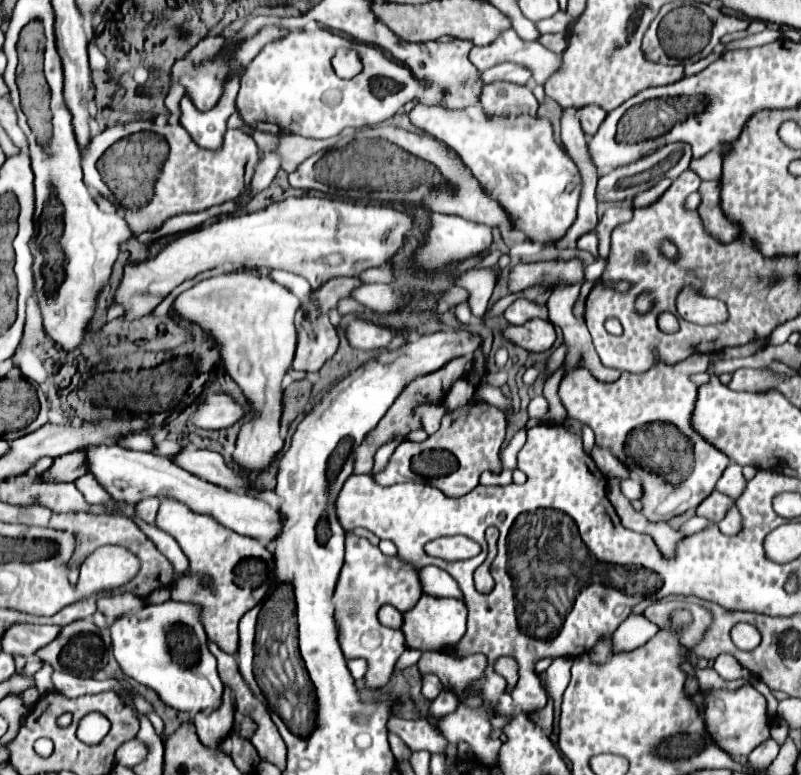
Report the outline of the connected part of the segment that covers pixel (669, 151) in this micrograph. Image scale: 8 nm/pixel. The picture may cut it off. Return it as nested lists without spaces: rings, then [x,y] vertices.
[[[674,142],[674,144],[666,144],[662,148],[658,148],[656,152],[642,156],[638,160],[634,160],[632,164],[614,168],[610,174],[606,174],[604,178],[600,178],[598,188],[596,188],[596,198],[598,202],[618,202],[618,200],[630,200],[632,194],[638,194],[642,190],[646,190],[648,186],[654,186],[658,180],[662,178],[670,178],[676,180],[688,166],[692,160],[692,150],[686,142]]]

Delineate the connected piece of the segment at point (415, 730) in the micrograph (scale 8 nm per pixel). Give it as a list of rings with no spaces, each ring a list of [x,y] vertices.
[[[390,718],[388,720],[388,730],[400,736],[412,752],[416,750],[428,750],[428,752],[438,752],[444,754],[446,740],[444,736],[424,720],[402,720],[402,718]]]

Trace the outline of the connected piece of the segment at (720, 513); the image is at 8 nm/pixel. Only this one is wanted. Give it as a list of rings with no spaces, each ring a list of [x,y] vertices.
[[[714,490],[714,492],[696,508],[696,516],[708,518],[710,522],[720,522],[732,504],[734,504],[734,502],[732,502],[728,496],[724,496],[724,494],[720,494],[718,490]]]

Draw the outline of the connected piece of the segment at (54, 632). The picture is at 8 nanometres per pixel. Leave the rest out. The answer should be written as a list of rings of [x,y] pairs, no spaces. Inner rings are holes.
[[[12,626],[2,638],[2,650],[12,656],[32,656],[60,634],[62,626]]]

